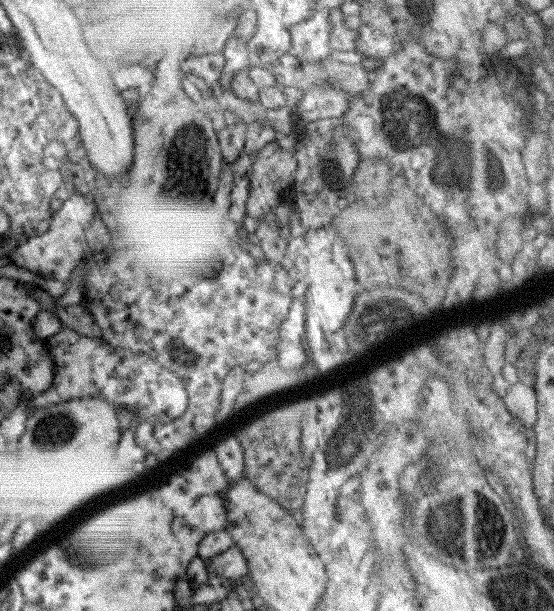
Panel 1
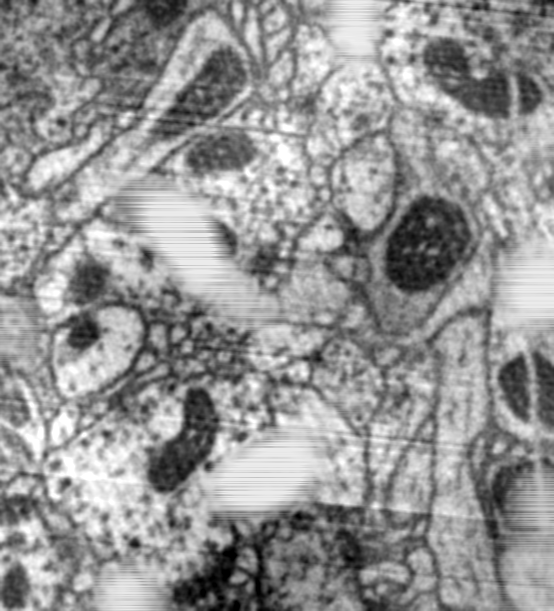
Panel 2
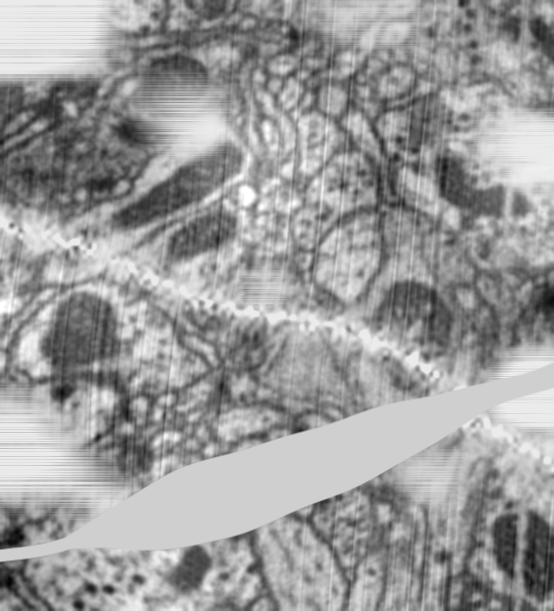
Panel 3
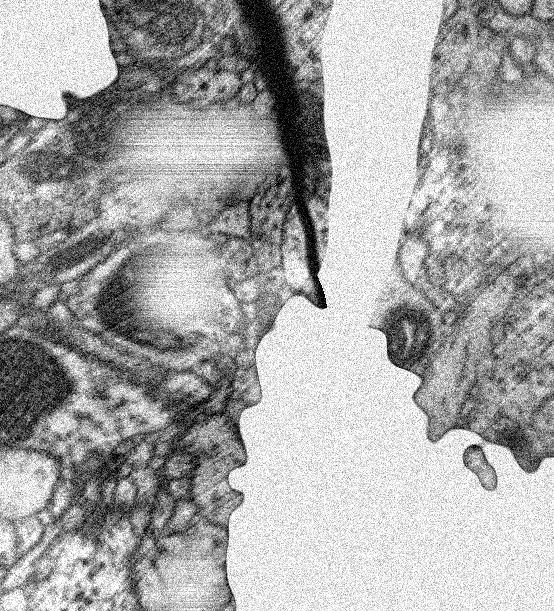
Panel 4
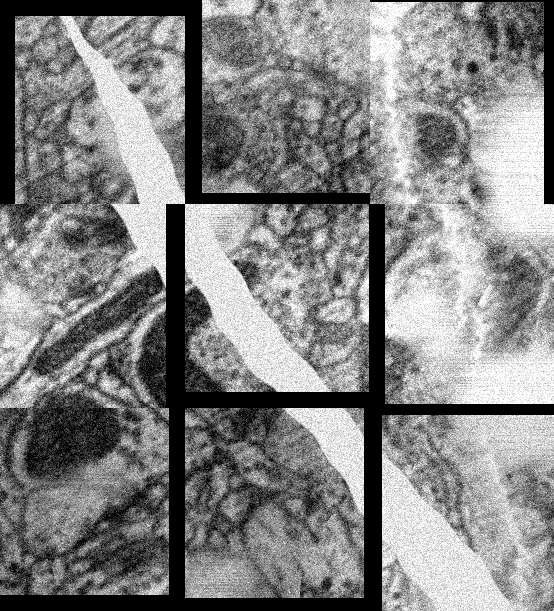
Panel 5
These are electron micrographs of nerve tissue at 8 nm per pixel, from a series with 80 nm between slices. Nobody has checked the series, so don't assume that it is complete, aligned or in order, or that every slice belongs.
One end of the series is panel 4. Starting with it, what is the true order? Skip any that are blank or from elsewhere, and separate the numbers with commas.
4, 5, 3, 2, 1

